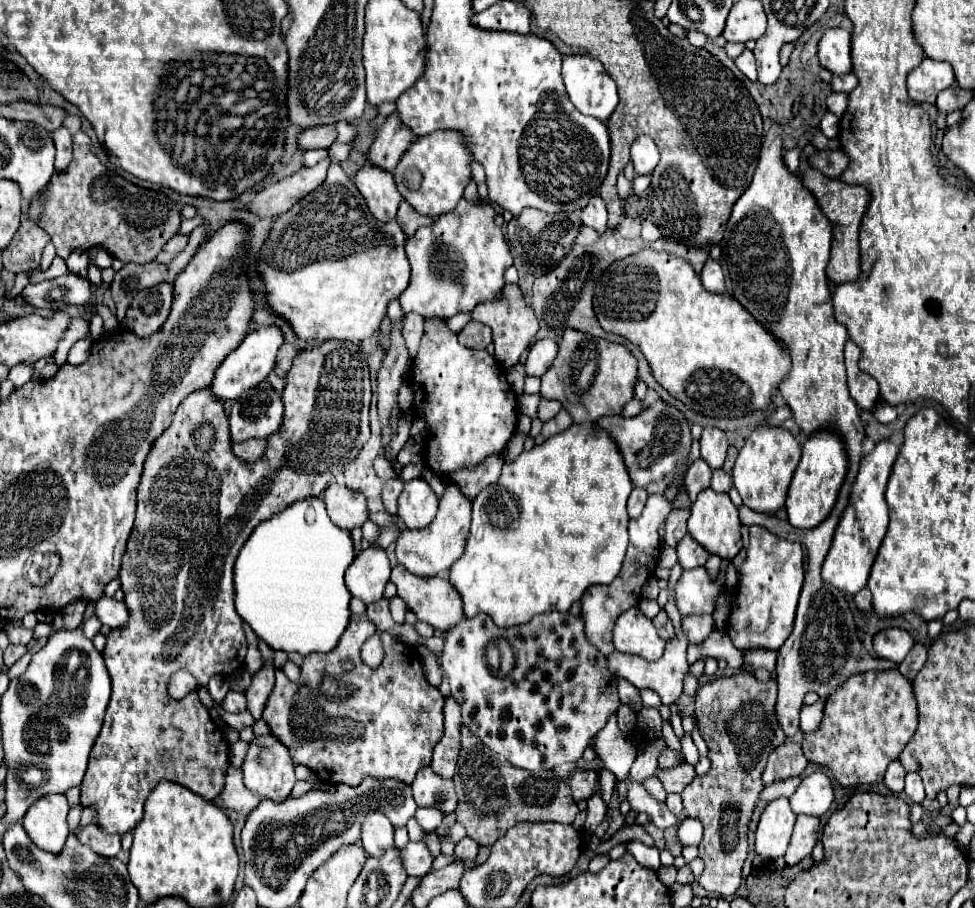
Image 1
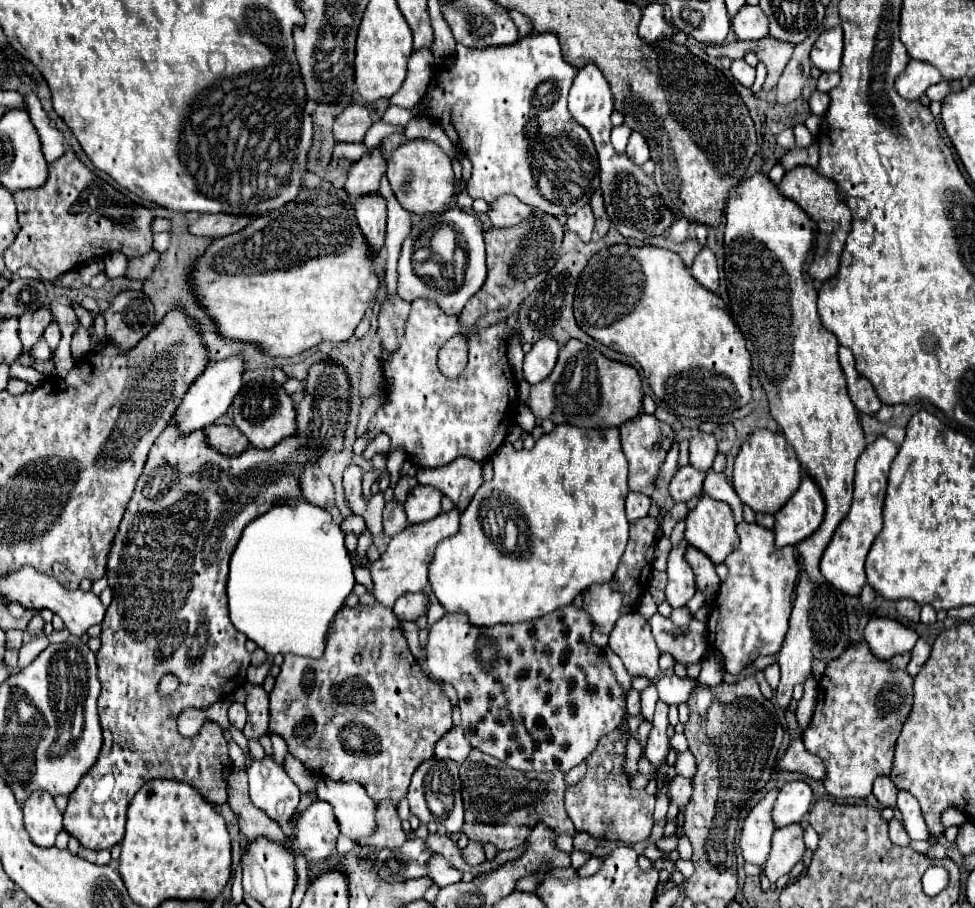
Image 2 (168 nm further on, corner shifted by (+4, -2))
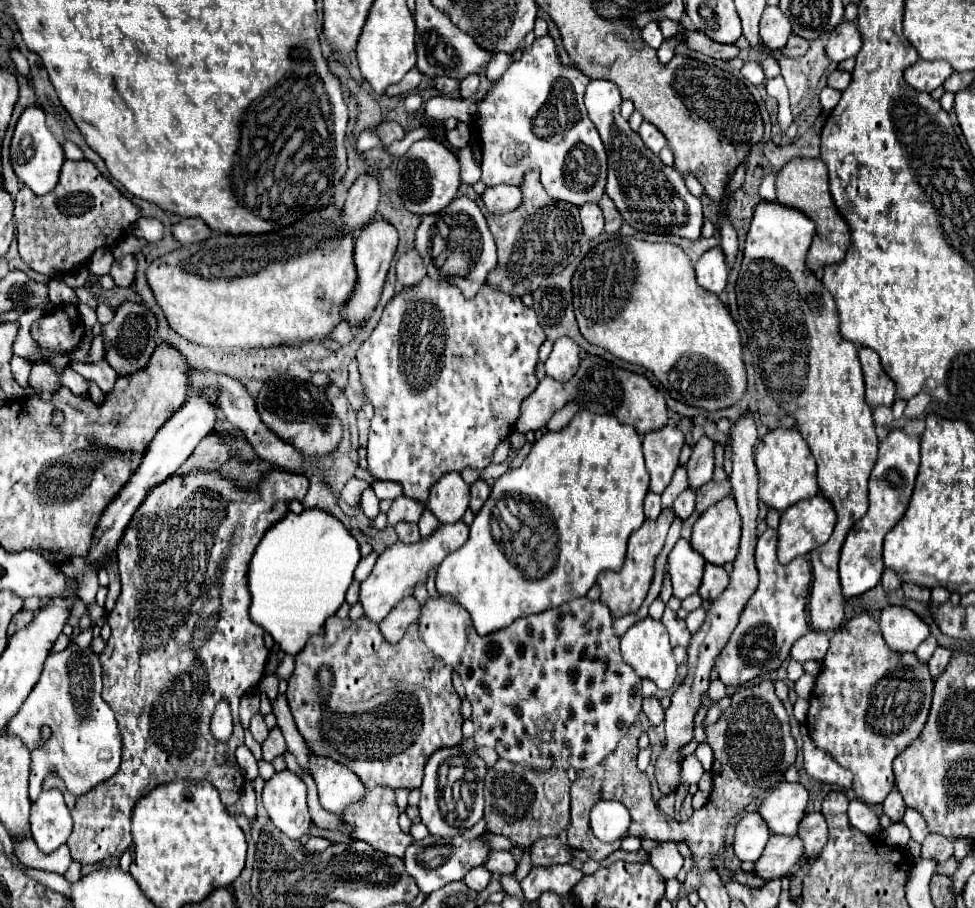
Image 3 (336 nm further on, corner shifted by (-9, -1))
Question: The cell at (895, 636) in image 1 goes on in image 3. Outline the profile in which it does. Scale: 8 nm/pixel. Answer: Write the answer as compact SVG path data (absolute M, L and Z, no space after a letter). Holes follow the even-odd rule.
M888 606L880 616L880 630L886 644L898 652L914 652L930 636L930 628L908 608Z

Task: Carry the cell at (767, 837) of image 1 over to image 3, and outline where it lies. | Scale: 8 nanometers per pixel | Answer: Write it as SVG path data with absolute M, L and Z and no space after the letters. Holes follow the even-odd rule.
M758 812L744 814L736 826L734 852L742 862L756 862L770 838L770 828Z

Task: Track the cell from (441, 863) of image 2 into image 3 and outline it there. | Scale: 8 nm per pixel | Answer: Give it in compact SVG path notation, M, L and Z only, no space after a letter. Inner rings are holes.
M476 866L476 868L472 868L472 870L466 872L466 876L464 876L462 882L468 884L468 888L472 888L472 890L482 892L488 886L488 882L490 882L490 872L484 870L484 866Z

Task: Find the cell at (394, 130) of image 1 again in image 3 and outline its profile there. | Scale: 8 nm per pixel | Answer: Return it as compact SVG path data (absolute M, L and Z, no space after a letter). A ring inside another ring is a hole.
M362 174L352 188L348 190L348 198L344 204L344 226L348 230L356 230L370 222L376 214L376 206L380 202L380 182L374 174Z

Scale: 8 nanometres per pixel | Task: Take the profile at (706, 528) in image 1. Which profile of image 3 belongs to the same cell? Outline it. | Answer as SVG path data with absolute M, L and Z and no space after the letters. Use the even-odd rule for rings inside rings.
M732 496L710 506L694 524L690 544L708 562L724 566L734 562L740 544L742 518Z

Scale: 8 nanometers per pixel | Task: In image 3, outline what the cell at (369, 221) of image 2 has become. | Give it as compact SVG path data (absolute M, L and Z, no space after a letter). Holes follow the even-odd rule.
M374 216L364 228L360 228L360 232L356 234L356 268L358 268L358 284L356 284L356 294L352 294L352 298L348 300L348 304L344 306L344 320L352 322L352 324L360 324L366 322L370 312L374 310L374 306L378 304L390 262L394 258L398 246L398 232L392 224L386 222L386 218L382 216Z

